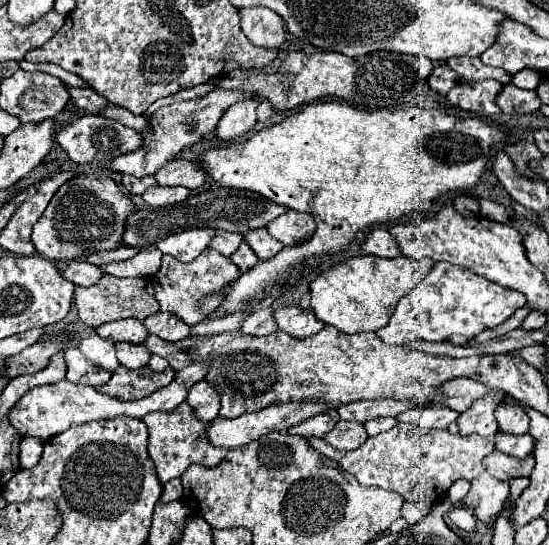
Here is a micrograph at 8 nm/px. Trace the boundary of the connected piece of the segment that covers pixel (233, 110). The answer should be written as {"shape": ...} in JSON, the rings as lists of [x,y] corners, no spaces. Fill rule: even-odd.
{"shape":[[[245,98],[229,106],[217,124],[217,138],[237,140],[245,132],[249,132],[257,122],[257,106],[259,106],[257,98]]]}

